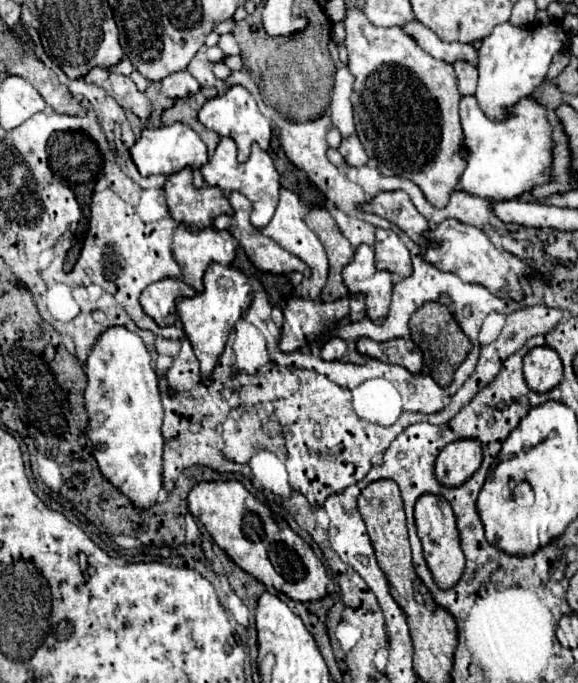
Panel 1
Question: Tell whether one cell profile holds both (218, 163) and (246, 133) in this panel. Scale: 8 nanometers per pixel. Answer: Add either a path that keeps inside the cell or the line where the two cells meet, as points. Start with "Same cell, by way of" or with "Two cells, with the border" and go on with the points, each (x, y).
Two cells, with the border (220, 137), (229, 137), (235, 141), (238, 161), (248, 160), (251, 146), (254, 143), (258, 143), (263, 150), (268, 151)

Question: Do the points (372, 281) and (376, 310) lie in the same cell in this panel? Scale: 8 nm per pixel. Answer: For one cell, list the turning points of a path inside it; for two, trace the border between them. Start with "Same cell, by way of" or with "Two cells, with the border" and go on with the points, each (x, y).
Same cell, by way of (378, 309)

